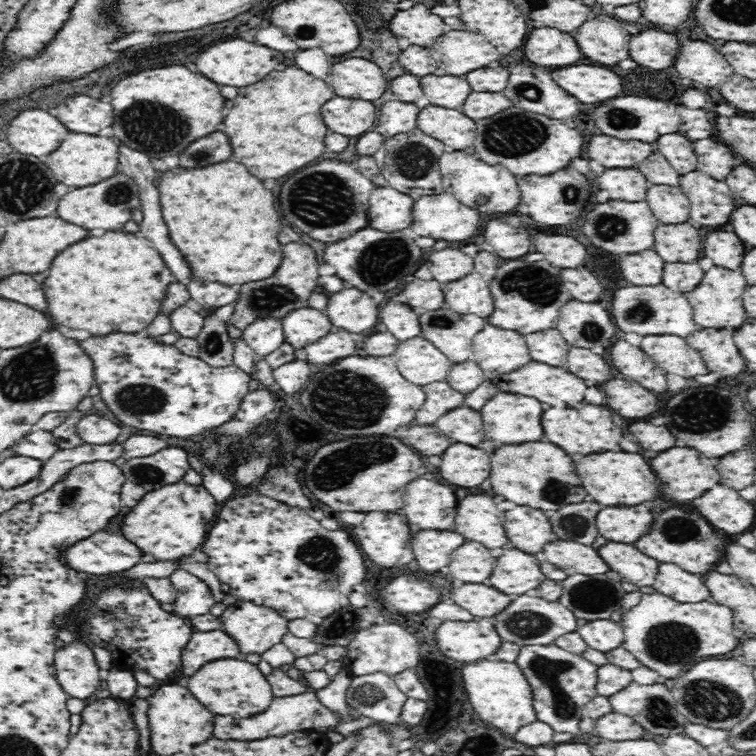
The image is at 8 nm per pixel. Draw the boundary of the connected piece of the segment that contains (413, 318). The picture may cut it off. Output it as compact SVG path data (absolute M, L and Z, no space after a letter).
M388 301L380 310L380 320L399 341L421 335L419 314L407 304Z

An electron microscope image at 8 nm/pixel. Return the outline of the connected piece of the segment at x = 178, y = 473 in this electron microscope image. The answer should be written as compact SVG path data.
M180 447L162 448L150 456L127 458L121 470L127 480L141 486L146 492L158 490L167 484L182 481L191 468L189 452Z

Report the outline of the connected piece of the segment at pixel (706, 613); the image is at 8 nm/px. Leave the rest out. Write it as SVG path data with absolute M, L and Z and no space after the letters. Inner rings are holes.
M661 592L642 593L637 605L623 612L618 624L623 629L623 644L642 666L658 672L664 678L676 678L704 656L720 656L738 646L734 636L732 610L716 602L680 604Z

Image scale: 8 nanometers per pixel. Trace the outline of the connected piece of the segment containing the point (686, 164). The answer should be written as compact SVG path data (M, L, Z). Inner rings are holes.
M680 132L663 134L654 144L655 150L666 156L676 173L680 175L697 169L697 157L693 142Z

